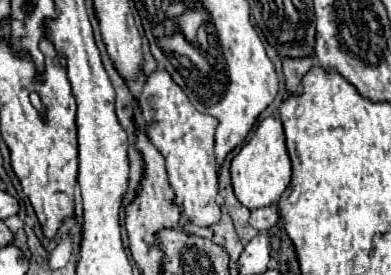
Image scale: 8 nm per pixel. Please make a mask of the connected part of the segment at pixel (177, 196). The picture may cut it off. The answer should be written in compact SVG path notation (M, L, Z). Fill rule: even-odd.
M156 70L148 76L138 102L146 120L146 134L166 158L174 204L180 208L182 216L196 226L206 228L216 224L220 220L220 208L216 206L218 174L214 158L214 132L218 120L214 116L200 114L166 70Z

